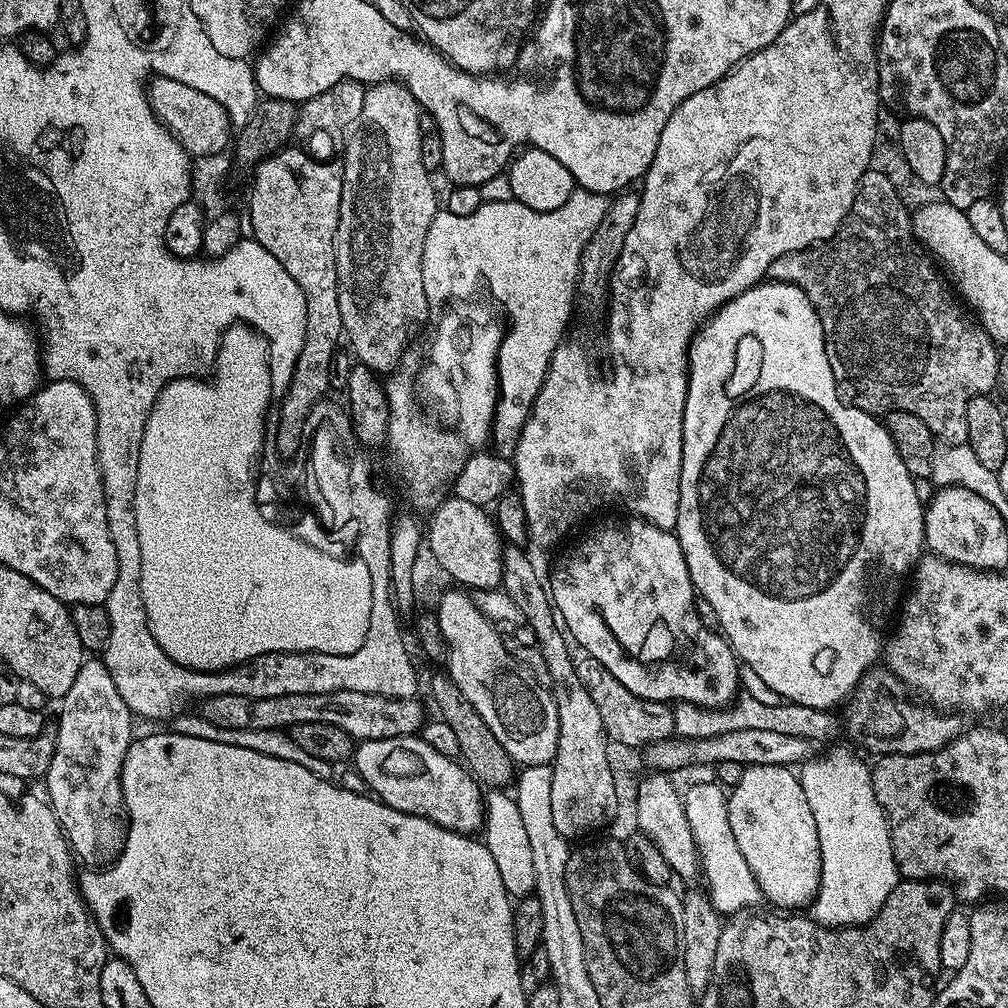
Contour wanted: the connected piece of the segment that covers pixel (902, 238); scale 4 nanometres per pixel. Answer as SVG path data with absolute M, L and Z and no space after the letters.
M869 170L862 174L854 202L831 240L774 258L767 279L796 284L818 314L826 358L844 403L873 414L914 414L926 422L937 441L967 444L966 406L975 396L989 395L997 387L998 348L961 307L931 263L933 261L921 251L912 235L909 209L904 209L903 202L896 197L895 186L882 173Z

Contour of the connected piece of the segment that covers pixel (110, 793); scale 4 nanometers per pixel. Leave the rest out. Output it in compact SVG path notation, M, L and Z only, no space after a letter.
M88 659L81 663L74 686L59 701L60 721L54 729L56 745L42 784L48 787L46 799L73 853L88 863L85 865L108 866L117 859L118 852L104 848L104 836L115 830L115 816L122 812L124 786L120 783L120 771L134 739L134 717L126 702L122 702L108 667L99 659Z

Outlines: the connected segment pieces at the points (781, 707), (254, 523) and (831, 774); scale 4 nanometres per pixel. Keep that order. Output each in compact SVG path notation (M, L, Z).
M745 692L739 693L736 701L723 709L702 708L694 703L680 701L677 701L672 709L675 718L675 733L689 740L709 740L711 737L717 737L718 734L733 733L737 730L761 730L823 742L824 739L835 734L836 724L838 728L837 719L835 722L832 716L834 714L827 709L798 706L790 702L764 703Z
M233 326L224 333L220 345L224 348L224 352L220 352L220 376L216 376L216 384L165 384L164 391L158 394L158 398L150 410L146 430L142 434L142 446L138 454L138 478L136 479L132 509L134 510L134 522L138 530L138 550L142 550L140 585L142 586L142 606L146 610L150 634L154 638L154 642L158 642L158 646L173 662L182 665L184 668L193 668L195 672L223 672L225 668L235 668L237 664L247 664L249 660L260 656L260 636L280 636L280 640L324 640L324 636L328 636L328 640L340 640L340 656L354 654L352 648L348 648L348 644L356 644L356 640L352 640L352 636L356 636L356 632L352 632L352 628L360 628L360 616L364 616L364 612L372 612L371 579L350 563L328 559L319 552L313 552L310 548L306 548L304 544L296 543L296 540L292 540L291 536L277 531L274 527L269 527L269 523L265 523L264 520L260 520L260 516L255 516L252 513L252 492L248 492L248 484L252 484L252 464L256 461L256 452L259 451L259 447L266 443L268 436L268 432L260 432L260 416L264 412L264 400L272 400L268 397L268 375L271 374L268 341L251 326Z
M822 756L809 760L798 772L806 802L810 802L810 814L814 814L820 843L820 889L810 905L810 916L826 928L863 926L882 910L886 898L890 898L894 886L902 879L892 853L892 831L874 794L869 765L864 765L856 756Z

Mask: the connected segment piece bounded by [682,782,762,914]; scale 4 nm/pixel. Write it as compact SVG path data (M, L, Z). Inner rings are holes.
M716 782L692 784L688 789L683 789L682 799L686 822L690 822L696 853L700 855L700 867L707 870L712 864L706 895L713 907L720 914L735 914L741 910L755 909L759 905L756 903L761 903L762 900L760 887L750 874L750 868L746 866L746 858L742 858L742 850L738 850L738 842L734 842L734 834L728 821L728 798L725 789Z

